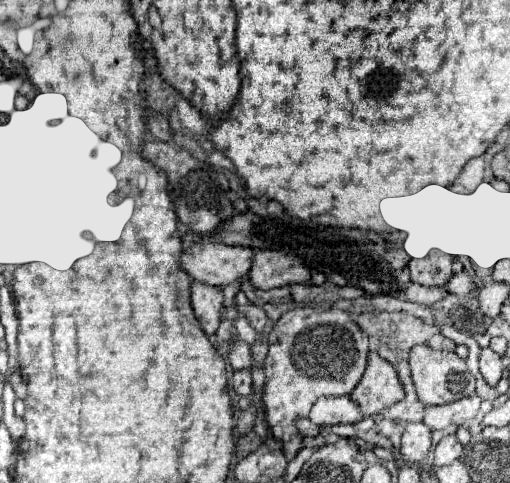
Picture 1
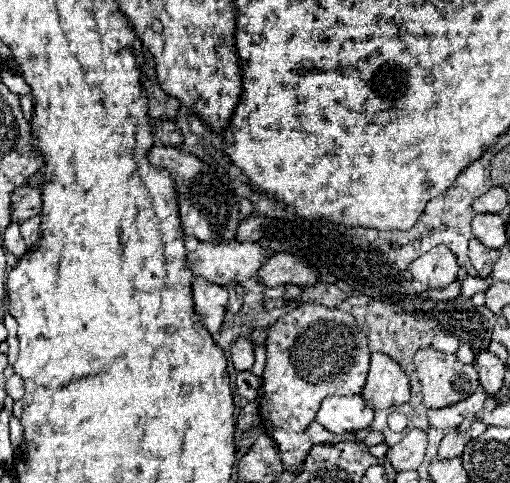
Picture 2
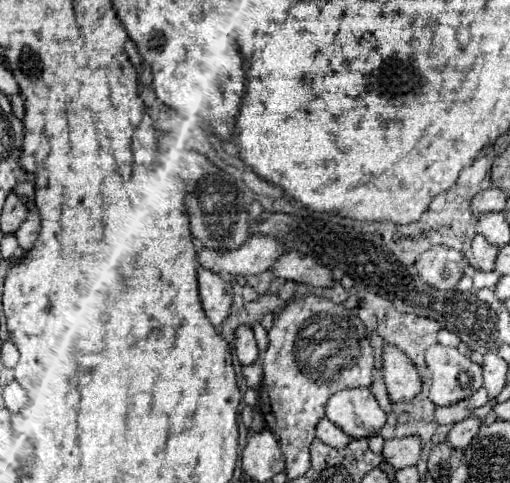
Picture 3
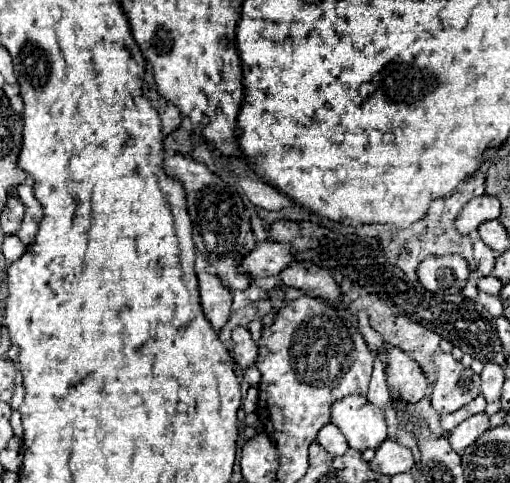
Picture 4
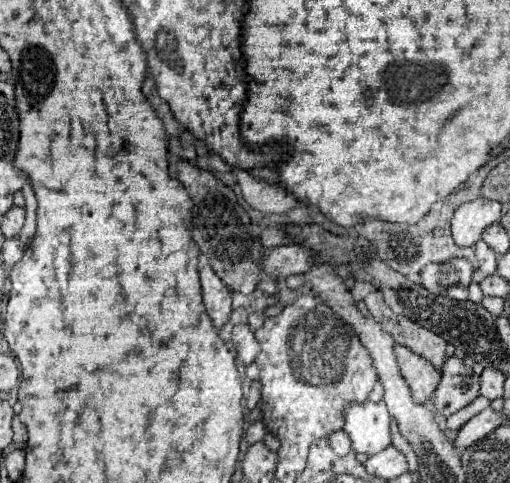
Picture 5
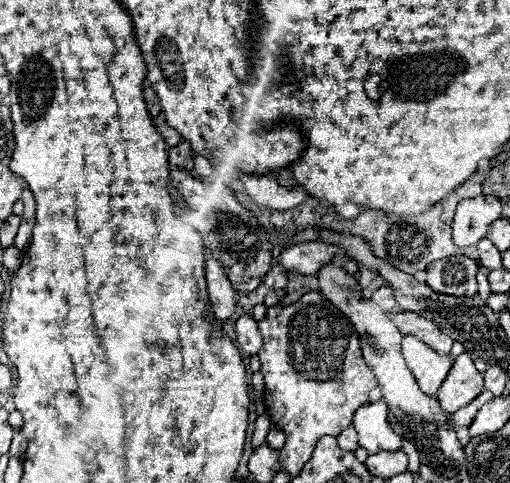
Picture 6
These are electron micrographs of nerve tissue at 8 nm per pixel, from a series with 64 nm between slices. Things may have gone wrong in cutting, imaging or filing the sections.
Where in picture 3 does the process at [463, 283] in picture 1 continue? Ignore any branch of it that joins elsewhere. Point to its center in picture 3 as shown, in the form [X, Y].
[482, 280]

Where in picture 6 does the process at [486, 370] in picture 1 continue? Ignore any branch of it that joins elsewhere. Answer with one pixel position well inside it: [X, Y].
[496, 380]

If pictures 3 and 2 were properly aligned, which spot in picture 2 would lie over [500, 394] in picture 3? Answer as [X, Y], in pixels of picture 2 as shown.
[497, 399]

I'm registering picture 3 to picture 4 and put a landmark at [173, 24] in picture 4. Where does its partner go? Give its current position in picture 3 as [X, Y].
[170, 29]

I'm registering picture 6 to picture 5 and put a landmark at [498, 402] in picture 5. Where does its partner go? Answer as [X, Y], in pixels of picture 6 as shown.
[501, 397]

